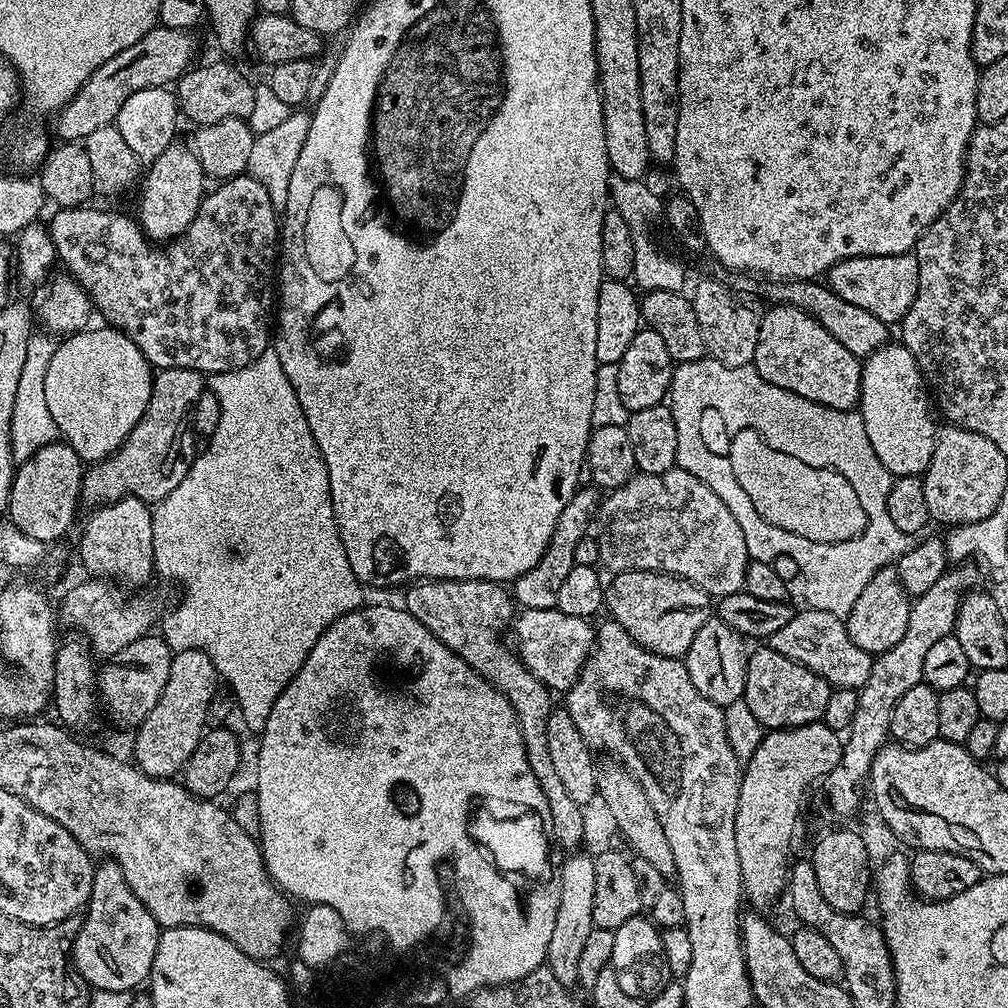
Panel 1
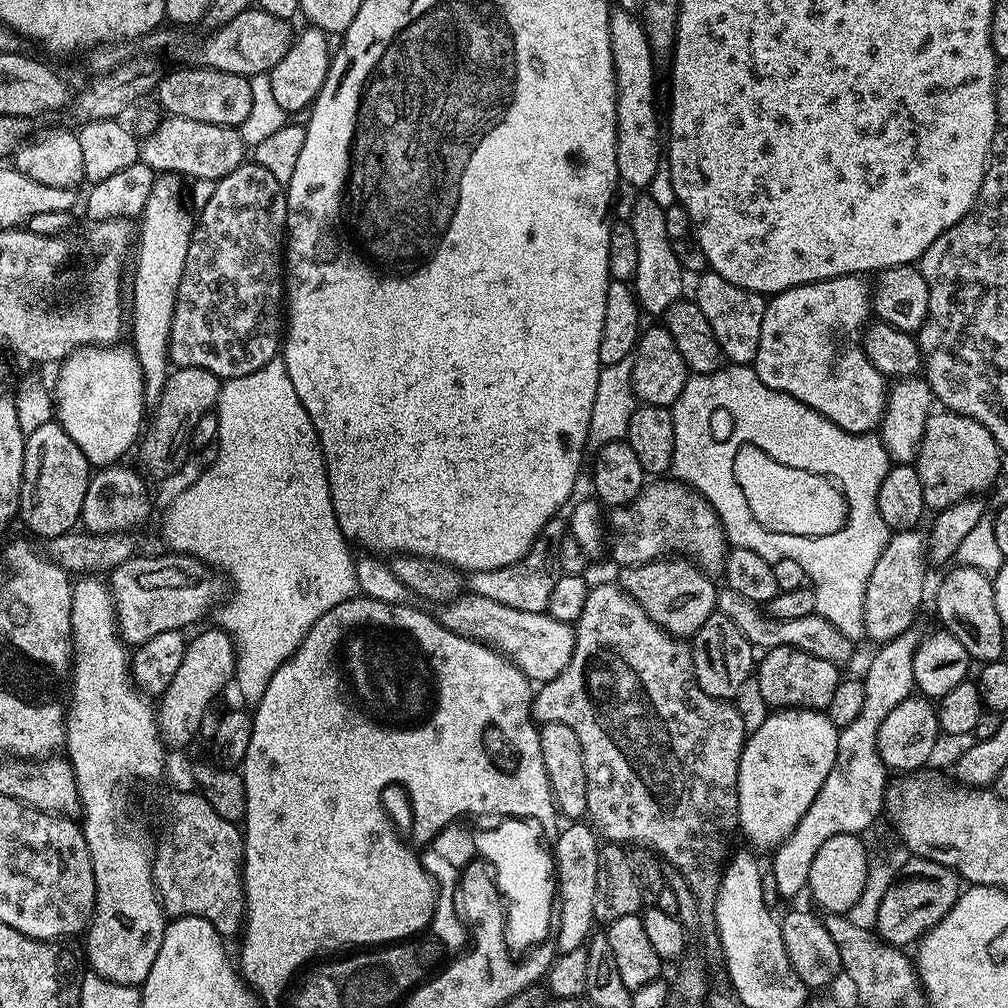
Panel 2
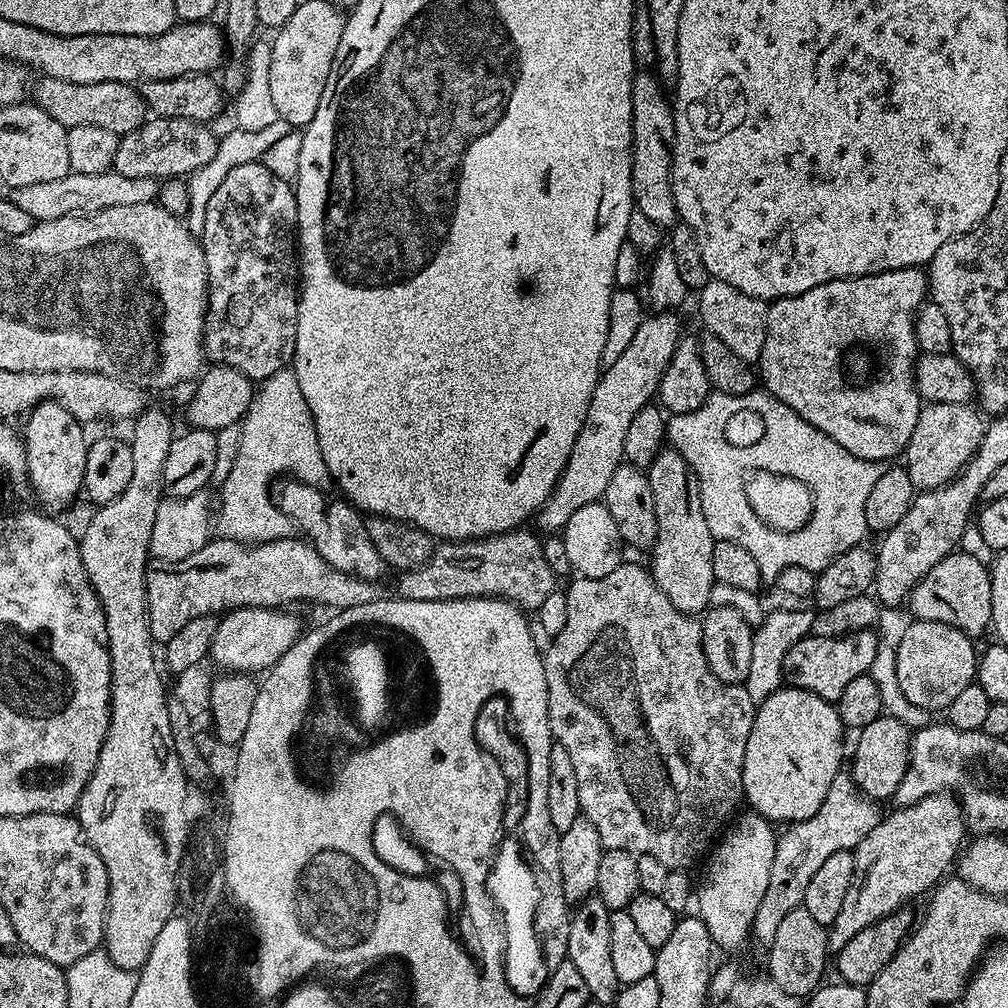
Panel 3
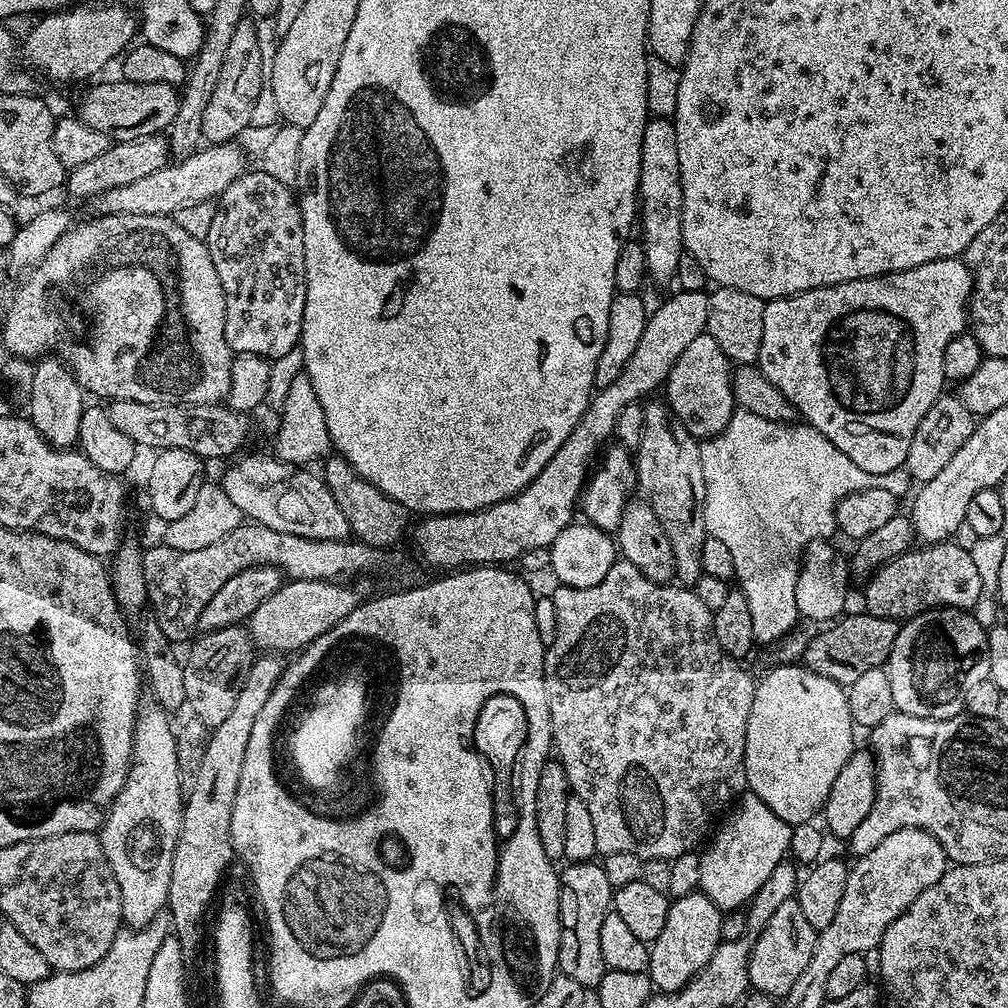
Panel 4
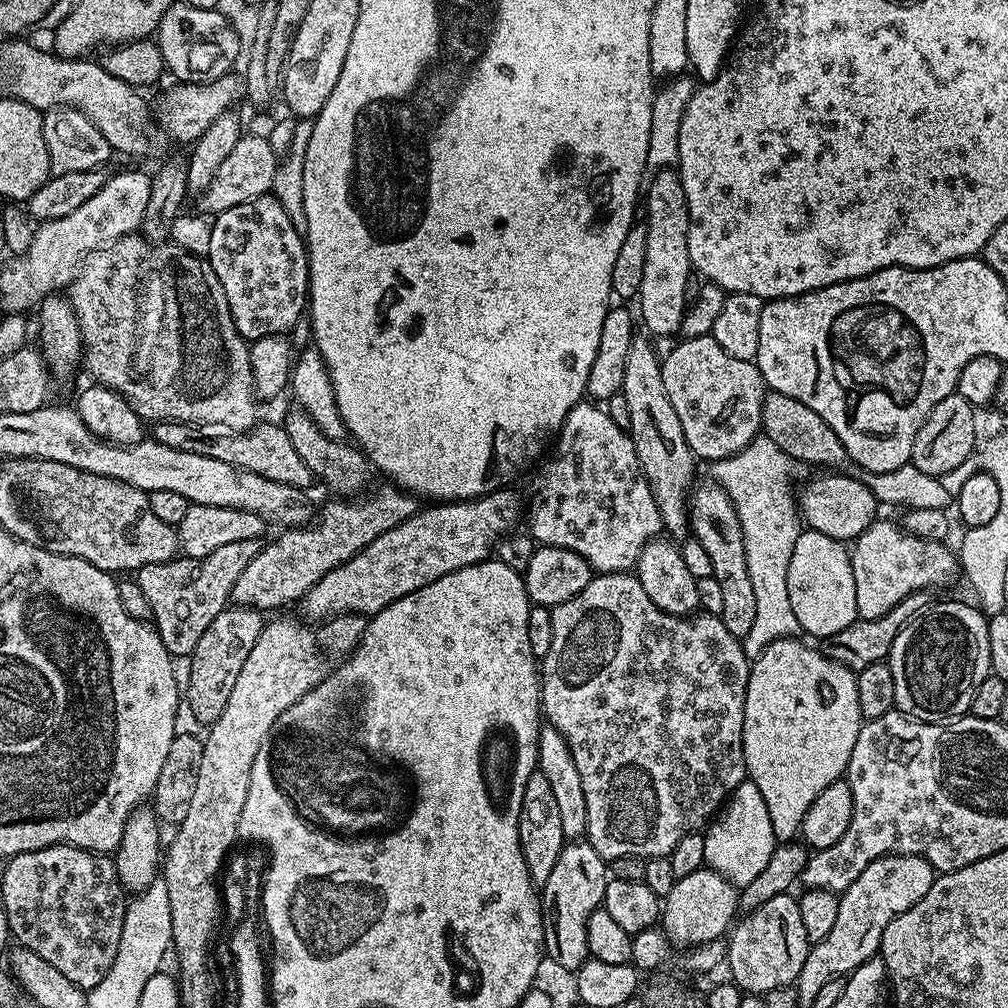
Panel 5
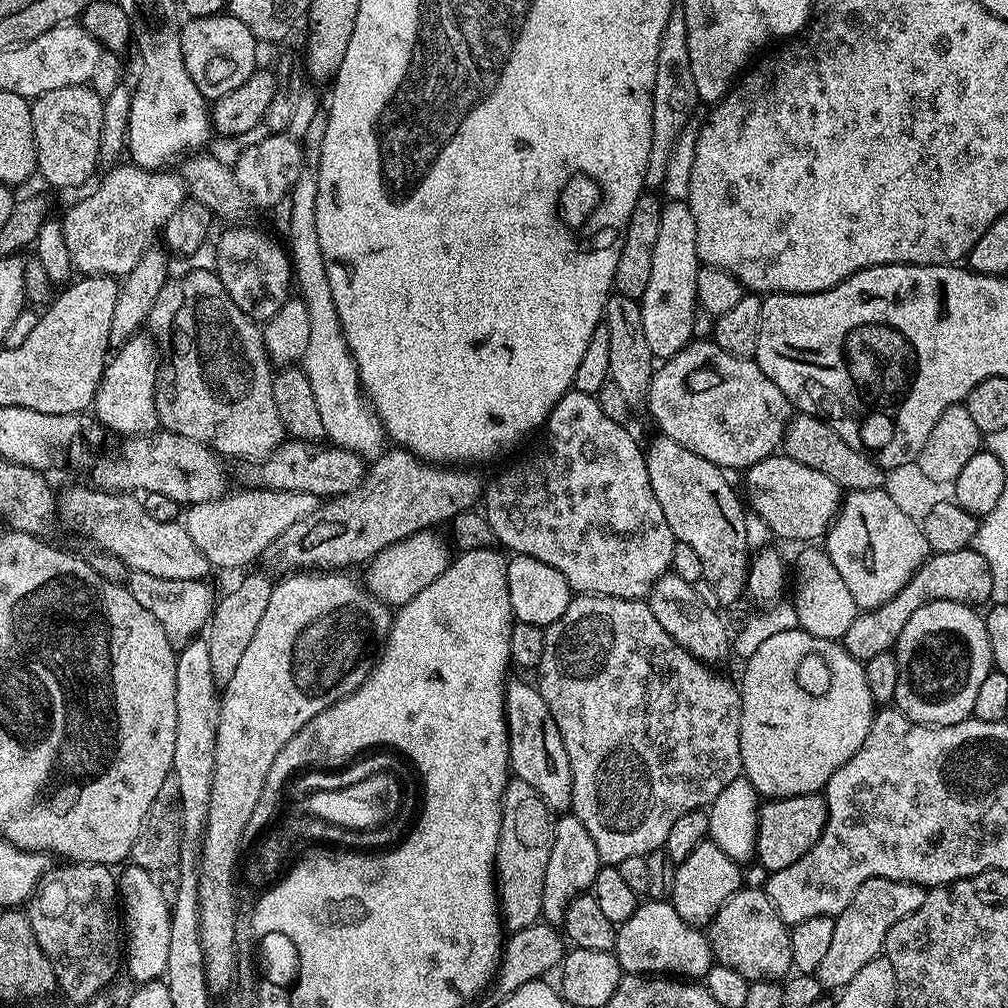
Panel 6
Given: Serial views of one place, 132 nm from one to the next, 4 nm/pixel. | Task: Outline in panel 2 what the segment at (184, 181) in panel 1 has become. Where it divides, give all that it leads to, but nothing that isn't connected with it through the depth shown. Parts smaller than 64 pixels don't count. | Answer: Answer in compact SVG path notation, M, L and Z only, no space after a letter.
M157 175L150 198L138 220L138 249L134 254L136 278L130 282L130 344L140 364L144 398L148 402L159 400L170 375L170 330L178 286L182 282L186 254L192 241L194 216L180 202L180 182L179 175Z

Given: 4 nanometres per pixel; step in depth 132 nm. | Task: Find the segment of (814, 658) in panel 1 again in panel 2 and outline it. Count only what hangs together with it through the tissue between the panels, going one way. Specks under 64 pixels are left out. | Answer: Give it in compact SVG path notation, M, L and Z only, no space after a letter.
M727 586L717 591L716 604L717 611L726 614L754 648L767 650L792 645L796 649L805 650L808 654L814 654L815 657L833 661L837 666L848 661L852 656L853 641L848 640L840 631L834 630L834 626L830 626L816 613L806 615L805 618L776 619L766 613L761 605L751 602L750 598L743 597L742 594L736 590L730 590Z

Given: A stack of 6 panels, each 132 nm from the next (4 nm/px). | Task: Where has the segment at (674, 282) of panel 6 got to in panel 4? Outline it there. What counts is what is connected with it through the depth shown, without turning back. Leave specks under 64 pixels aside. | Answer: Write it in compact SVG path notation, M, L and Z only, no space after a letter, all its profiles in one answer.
M652 118L642 134L642 162L640 163L640 190L638 193L638 224L644 227L642 243L646 254L649 277L654 281L668 280L680 268L680 259L685 259L682 238L682 182L678 166L678 134L675 123L668 118Z

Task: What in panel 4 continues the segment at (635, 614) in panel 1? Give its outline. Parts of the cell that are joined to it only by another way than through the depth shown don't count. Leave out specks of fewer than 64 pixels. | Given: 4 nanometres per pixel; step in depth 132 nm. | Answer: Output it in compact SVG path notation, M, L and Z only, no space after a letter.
M649 399L644 404L642 438L639 446L634 449L636 478L639 491L652 505L654 514L658 514L658 522L662 522L662 530L666 530L666 538L670 538L670 550L674 550L675 579L681 585L692 586L702 575L702 542L709 535L704 521L706 482L702 478L701 441L690 435L686 426L682 426L682 422L678 422L678 418L663 399L656 399Z

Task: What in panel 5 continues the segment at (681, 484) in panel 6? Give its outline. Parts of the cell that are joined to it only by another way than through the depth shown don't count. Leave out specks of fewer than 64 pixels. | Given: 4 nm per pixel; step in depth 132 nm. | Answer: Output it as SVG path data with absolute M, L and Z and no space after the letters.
M707 482L697 483L690 493L688 501L688 523L691 535L706 549L712 563L711 576L717 580L722 590L722 608L720 621L734 634L734 638L743 641L746 634L754 627L755 599L754 585L750 583L750 570L746 570L746 548L742 538L742 522L738 522L738 514L719 484Z

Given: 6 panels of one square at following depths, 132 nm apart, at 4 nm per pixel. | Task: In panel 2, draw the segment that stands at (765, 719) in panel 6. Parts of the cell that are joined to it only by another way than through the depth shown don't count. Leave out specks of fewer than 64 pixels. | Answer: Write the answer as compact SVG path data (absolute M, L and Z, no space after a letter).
M786 708L773 711L744 741L742 758L738 766L738 814L739 831L748 835L748 840L757 849L775 850L802 822L802 814L810 810L810 802L818 798L830 766L834 766L834 754L838 754L840 733L823 711L811 708Z

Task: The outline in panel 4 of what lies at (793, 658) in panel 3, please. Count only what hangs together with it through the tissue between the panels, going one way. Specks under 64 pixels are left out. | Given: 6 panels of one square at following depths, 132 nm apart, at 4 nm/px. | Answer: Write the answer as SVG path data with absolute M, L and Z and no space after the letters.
M866 610L859 611L853 616L841 615L835 622L829 623L817 631L816 637L806 646L802 657L805 668L810 669L814 674L822 674L822 678L830 678L834 682L847 686L853 684L865 670L883 668L887 665L888 655L894 646L894 638L898 638L900 633L900 624L892 618L872 616Z

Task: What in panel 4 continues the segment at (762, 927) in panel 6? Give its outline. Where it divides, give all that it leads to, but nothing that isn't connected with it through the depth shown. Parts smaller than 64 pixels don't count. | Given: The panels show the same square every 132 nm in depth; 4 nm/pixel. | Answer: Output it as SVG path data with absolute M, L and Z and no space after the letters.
M795 898L782 902L778 910L770 917L770 922L760 931L760 935L752 941L752 953L748 963L748 982L755 991L765 992L771 996L782 998L794 986L798 974L806 970L810 958L814 954L817 929L806 922L802 914L802 906L798 906Z

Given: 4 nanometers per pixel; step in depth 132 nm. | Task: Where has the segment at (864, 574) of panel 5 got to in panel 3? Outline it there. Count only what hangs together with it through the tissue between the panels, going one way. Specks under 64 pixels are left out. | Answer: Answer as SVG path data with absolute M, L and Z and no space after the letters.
M961 550L951 552L918 586L914 586L912 595L906 601L907 607L912 607L912 616L917 620L929 620L930 622L942 622L946 626L954 626L962 630L967 636L979 638L984 631L989 631L992 622L992 578L989 569L976 558L971 557Z

